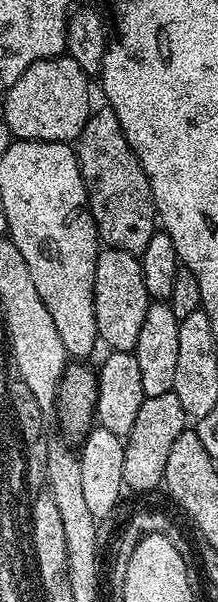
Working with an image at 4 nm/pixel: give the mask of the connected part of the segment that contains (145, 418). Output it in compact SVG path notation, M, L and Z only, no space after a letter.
M169 391L160 396L145 398L135 418L135 425L124 441L122 476L130 491L143 496L148 490L153 490L156 486L158 489L164 483L167 456L171 453L179 432L186 428L187 415L183 412L179 396Z

